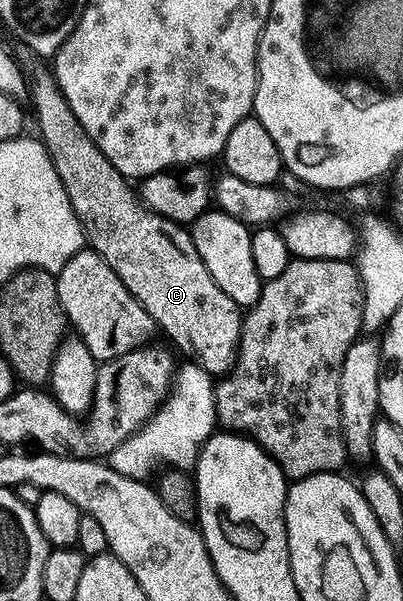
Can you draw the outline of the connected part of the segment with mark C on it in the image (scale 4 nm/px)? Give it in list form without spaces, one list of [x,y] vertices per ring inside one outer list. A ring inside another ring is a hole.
[[[39,69],[29,77],[29,102],[35,108],[35,121],[39,124],[38,136],[51,157],[53,167],[64,184],[69,203],[76,213],[78,228],[86,238],[86,244],[95,250],[109,267],[125,283],[125,287],[145,307],[145,311],[154,319],[158,332],[164,333],[176,350],[184,353],[184,358],[201,366],[206,373],[222,375],[235,364],[235,352],[239,350],[239,332],[243,326],[241,306],[233,303],[217,283],[213,283],[213,275],[209,275],[209,267],[201,263],[201,255],[197,255],[197,247],[193,243],[190,232],[180,222],[165,219],[165,215],[157,215],[149,206],[144,205],[140,194],[131,190],[132,182],[105,159],[101,147],[89,139],[85,127],[73,115],[65,95],[59,90],[54,76]]]

